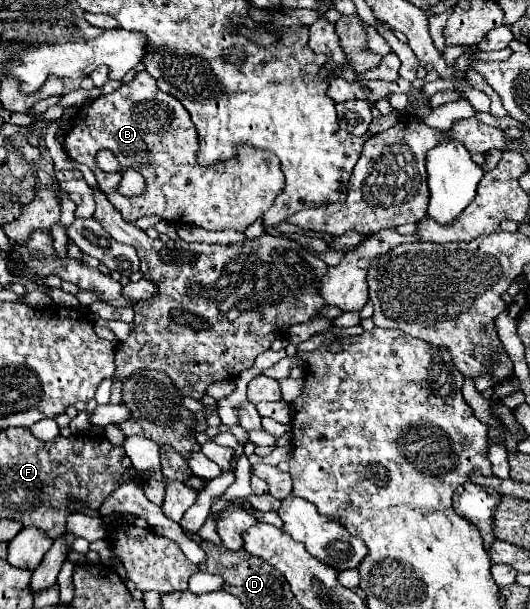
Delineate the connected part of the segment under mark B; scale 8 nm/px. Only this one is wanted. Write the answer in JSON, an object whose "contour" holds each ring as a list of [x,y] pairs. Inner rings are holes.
{"contour":[[[138,72],[116,92],[98,96],[66,134],[68,156],[94,172],[98,186],[110,194],[112,206],[126,222],[158,214],[168,222],[194,224],[206,230],[246,230],[284,190],[280,160],[268,150],[256,150],[242,144],[238,146],[238,156],[227,160],[224,168],[200,166],[196,160],[198,132],[188,110],[174,96],[158,92],[156,88],[150,74]],[[102,148],[112,150],[122,166],[138,168],[146,180],[146,188],[140,196],[120,196],[116,192],[116,184],[122,178],[120,172],[104,174],[98,170],[94,158]]]}

